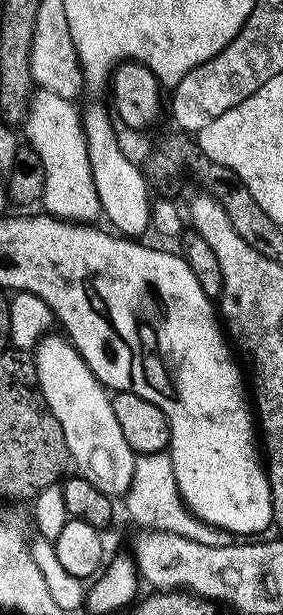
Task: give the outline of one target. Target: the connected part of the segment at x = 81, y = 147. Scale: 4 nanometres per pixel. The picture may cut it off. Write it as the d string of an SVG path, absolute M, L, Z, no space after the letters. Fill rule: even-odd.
M37 89L28 105L28 114L22 123L27 145L42 161L46 173L41 205L45 213L64 221L86 224L95 221L100 213L100 201L90 172L88 146L85 144L81 111L66 97Z

